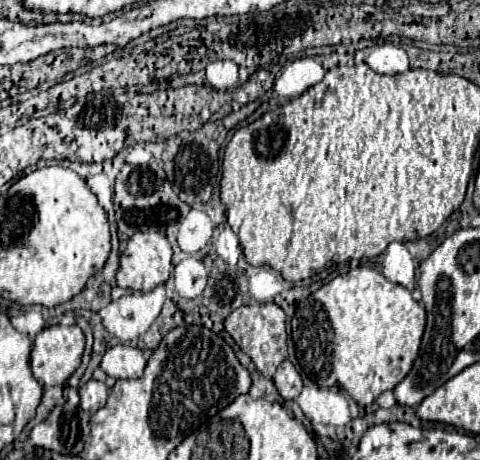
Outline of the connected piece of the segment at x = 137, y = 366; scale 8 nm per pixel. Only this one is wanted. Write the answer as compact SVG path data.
M115 345L111 347L101 361L101 369L113 379L139 379L143 377L147 359L143 357L141 349Z

